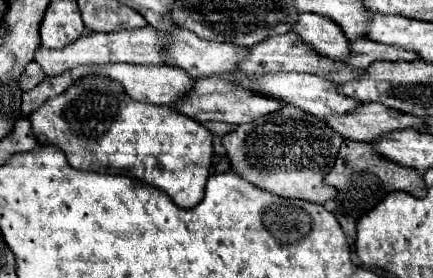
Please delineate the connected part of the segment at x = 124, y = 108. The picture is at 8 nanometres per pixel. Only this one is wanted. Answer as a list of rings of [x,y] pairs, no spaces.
[[[103,76],[81,78],[59,96],[45,100],[35,112],[31,112],[29,120],[37,142],[41,144],[43,140],[43,144],[53,144],[61,148],[67,156],[67,162],[77,170],[95,168],[93,152],[105,150],[109,154],[109,164],[105,168],[109,168],[111,172],[131,174],[151,186],[157,186],[183,208],[193,208],[203,200],[205,182],[209,176],[213,156],[213,134],[203,124],[189,116],[181,116],[181,112],[175,112],[171,106],[155,106],[133,100],[129,94],[123,92],[123,86],[117,80]]]

